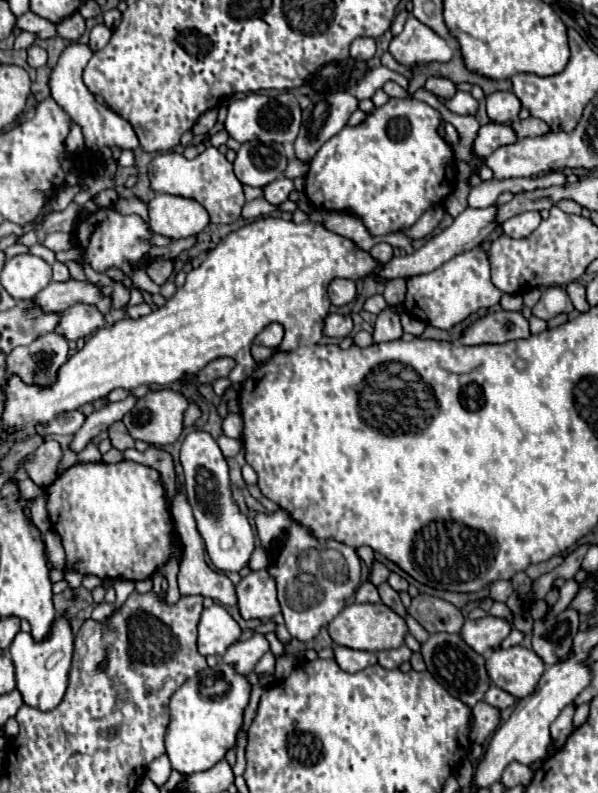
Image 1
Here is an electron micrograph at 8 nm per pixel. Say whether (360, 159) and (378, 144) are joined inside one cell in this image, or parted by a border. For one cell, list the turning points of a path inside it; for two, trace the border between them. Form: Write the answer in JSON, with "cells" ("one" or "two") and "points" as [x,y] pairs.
{"cells":"one","points":[[366,148]]}

